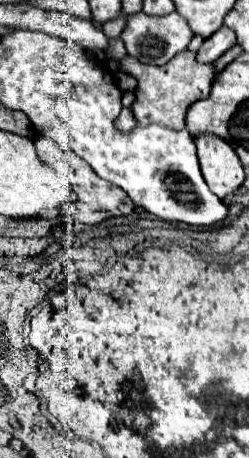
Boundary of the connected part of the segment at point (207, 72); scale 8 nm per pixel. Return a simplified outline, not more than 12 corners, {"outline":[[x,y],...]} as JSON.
{"outline":[[182,51],[160,67],[126,55],[138,79],[138,125],[186,127],[186,111],[206,99],[214,67]]}

